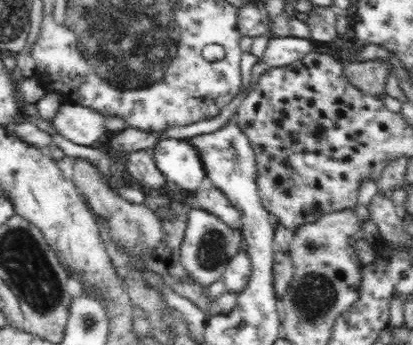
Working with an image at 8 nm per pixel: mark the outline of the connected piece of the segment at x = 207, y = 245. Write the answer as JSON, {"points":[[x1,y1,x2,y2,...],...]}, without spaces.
{"points":[[192,208,188,213,186,231,180,246,183,268,199,284,209,286,222,279,228,261,242,249,241,241,243,241,241,230,232,229,209,211]]}

